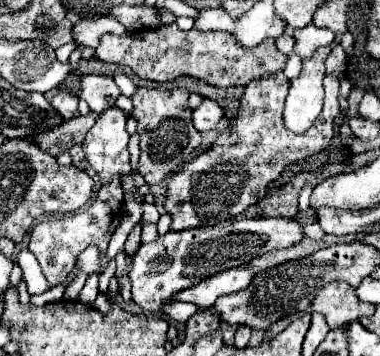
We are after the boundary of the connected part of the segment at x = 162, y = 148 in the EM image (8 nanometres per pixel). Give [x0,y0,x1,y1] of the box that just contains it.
[132,87,202,185]

